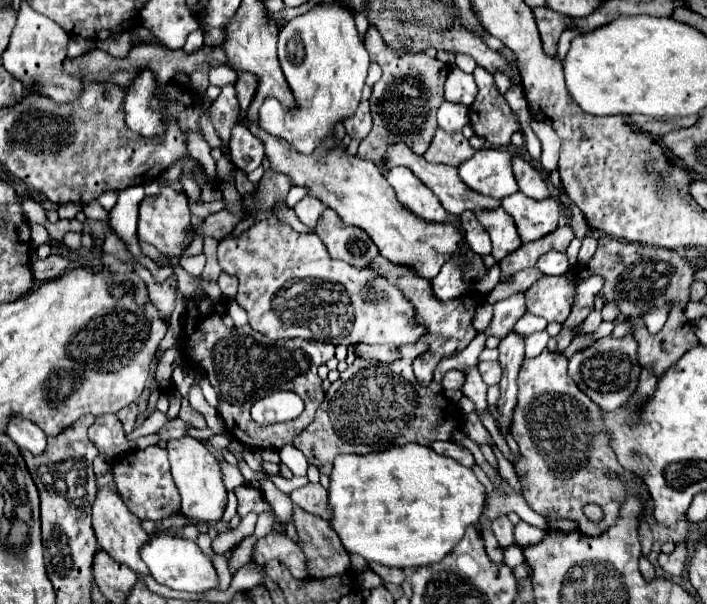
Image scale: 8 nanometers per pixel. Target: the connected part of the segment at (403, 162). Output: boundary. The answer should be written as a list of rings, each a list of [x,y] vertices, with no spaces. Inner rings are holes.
[[[394,144],[392,148],[388,148],[388,158],[386,158],[386,168],[394,168],[394,166],[406,166],[410,168],[432,192],[436,192],[436,196],[440,198],[440,204],[444,206],[444,210],[448,210],[450,214],[454,216],[460,216],[462,212],[466,210],[492,210],[492,208],[498,208],[500,206],[500,200],[490,200],[490,196],[480,196],[478,192],[472,192],[464,182],[462,178],[458,176],[458,170],[452,168],[452,166],[444,166],[444,164],[430,164],[426,162],[422,156],[414,154],[408,146],[404,144]]]

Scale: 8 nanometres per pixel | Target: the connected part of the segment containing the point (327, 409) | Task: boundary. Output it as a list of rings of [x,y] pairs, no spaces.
[[[476,334],[462,352],[440,360],[428,386],[420,386],[416,382],[410,366],[410,348],[428,348],[424,342],[398,346],[398,358],[390,364],[356,358],[344,372],[340,372],[340,378],[330,384],[314,422],[296,436],[294,446],[304,452],[308,464],[314,464],[320,474],[330,476],[332,460],[342,452],[370,454],[404,446],[408,442],[430,446],[434,440],[450,440],[450,432],[460,426],[462,412],[444,396],[440,380],[452,368],[478,364],[484,342],[486,336]]]

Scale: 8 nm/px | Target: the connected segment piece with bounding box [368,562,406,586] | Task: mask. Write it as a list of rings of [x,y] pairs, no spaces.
[[[368,562],[368,564],[370,564],[370,570],[374,570],[376,574],[380,574],[386,584],[402,586],[402,582],[404,582],[406,576],[404,576],[404,572],[400,568],[388,568],[388,566],[382,566],[382,564],[372,564],[372,562]]]

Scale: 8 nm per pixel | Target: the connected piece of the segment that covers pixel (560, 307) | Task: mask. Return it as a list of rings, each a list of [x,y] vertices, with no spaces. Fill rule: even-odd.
[[[542,276],[526,292],[528,312],[562,324],[574,300],[574,284],[566,276]]]

